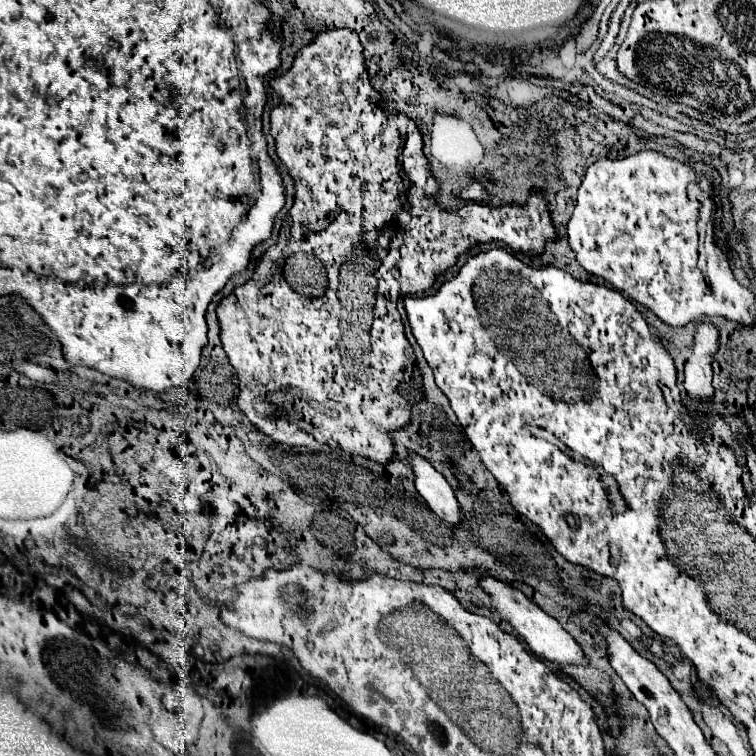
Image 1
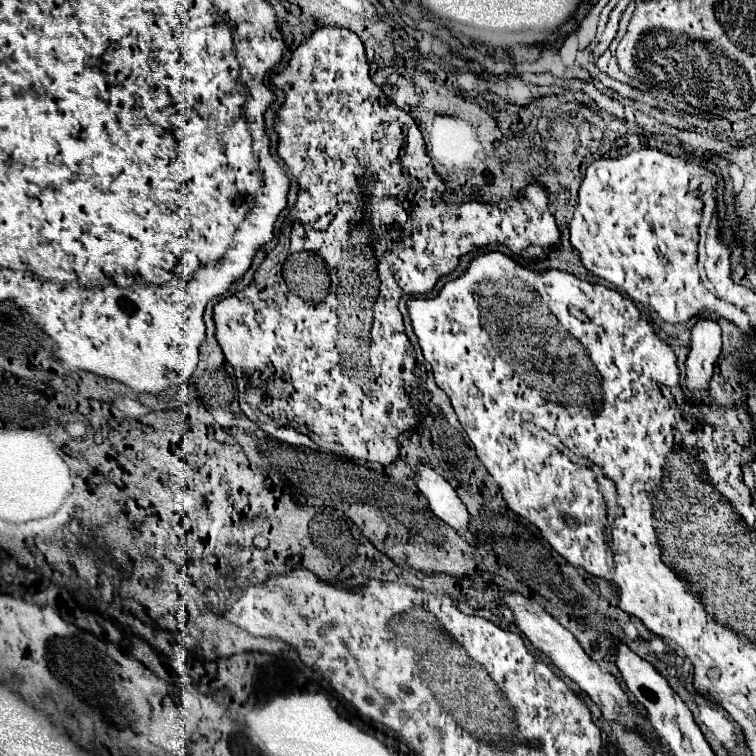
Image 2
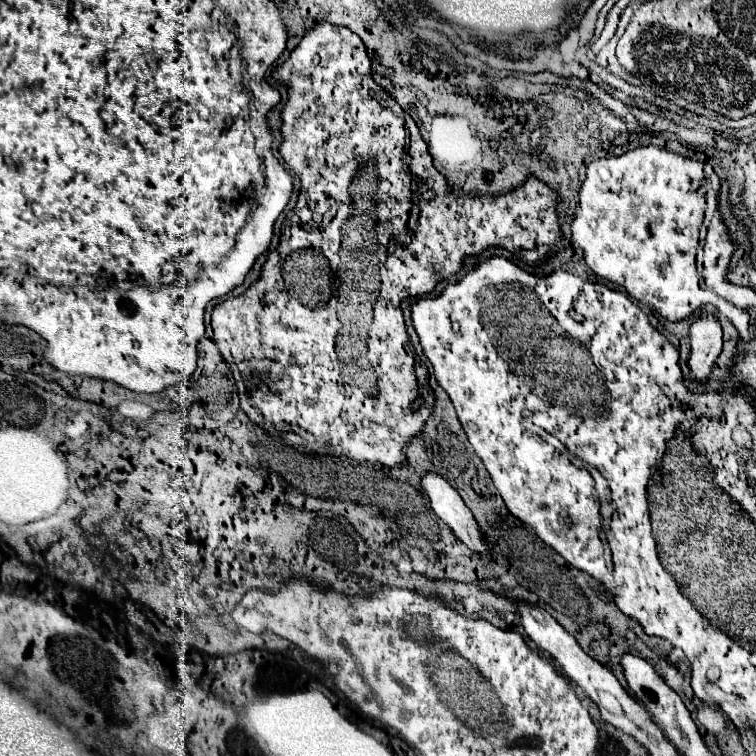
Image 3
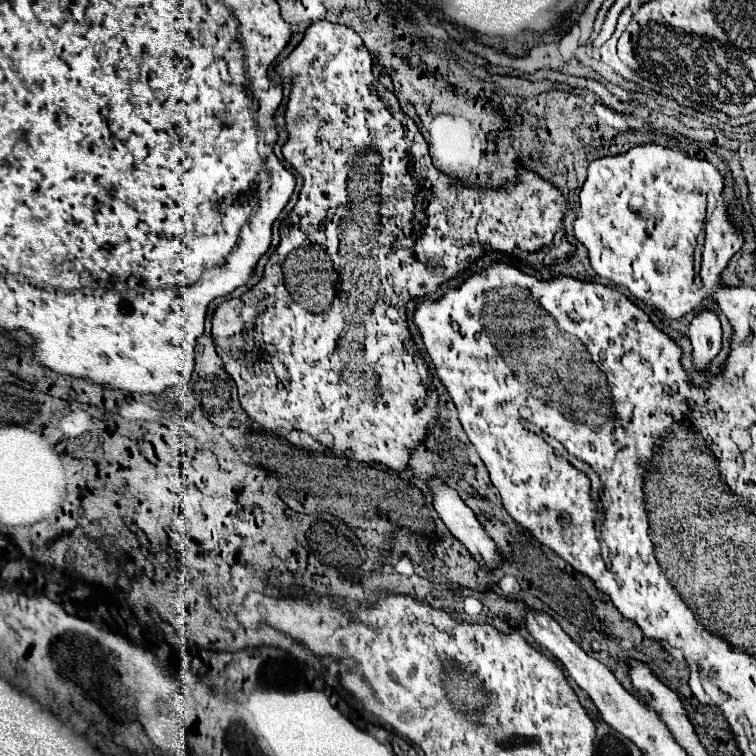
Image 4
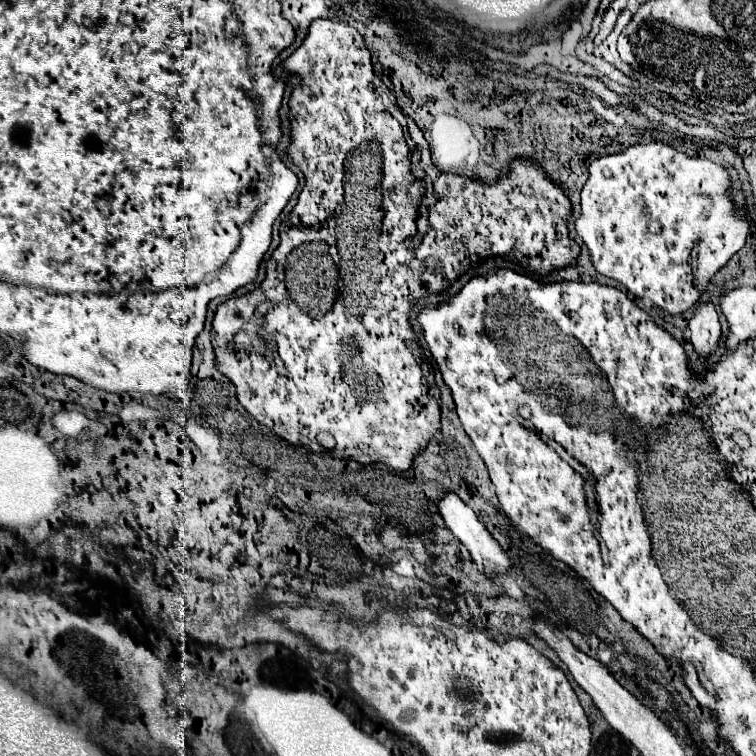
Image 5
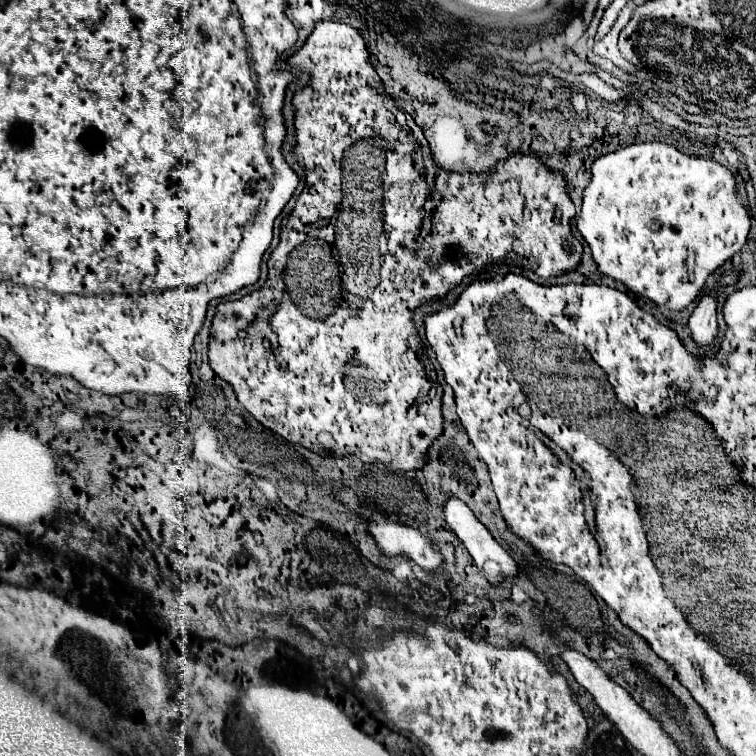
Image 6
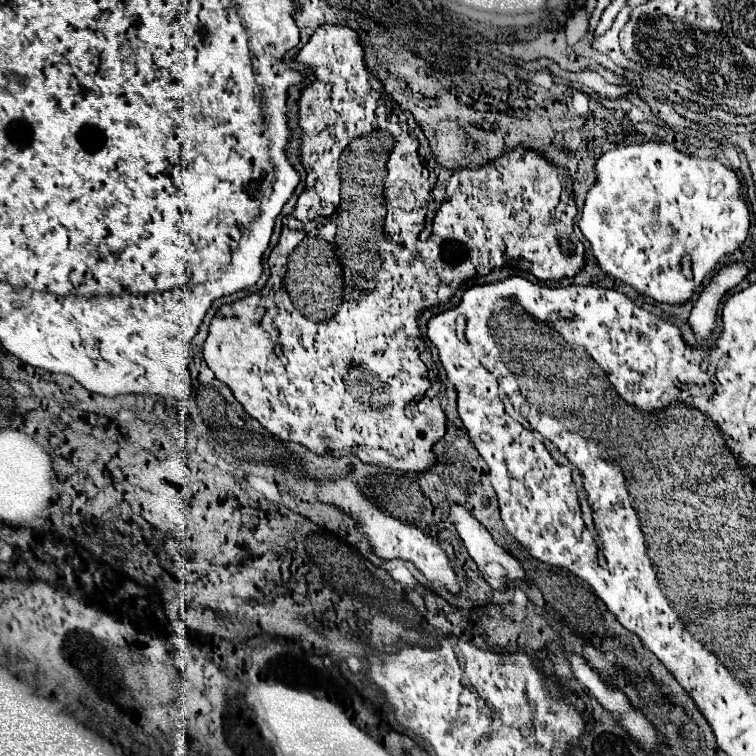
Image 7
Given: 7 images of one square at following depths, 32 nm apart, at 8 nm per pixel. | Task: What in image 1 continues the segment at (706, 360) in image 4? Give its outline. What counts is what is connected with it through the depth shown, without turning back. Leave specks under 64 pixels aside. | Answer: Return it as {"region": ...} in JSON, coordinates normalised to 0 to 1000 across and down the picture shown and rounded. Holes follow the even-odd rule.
{"region":[[[923,429],[918,439],[915,471],[907,476],[905,513],[915,529],[942,524],[942,479],[950,466],[952,439],[944,429]]]}

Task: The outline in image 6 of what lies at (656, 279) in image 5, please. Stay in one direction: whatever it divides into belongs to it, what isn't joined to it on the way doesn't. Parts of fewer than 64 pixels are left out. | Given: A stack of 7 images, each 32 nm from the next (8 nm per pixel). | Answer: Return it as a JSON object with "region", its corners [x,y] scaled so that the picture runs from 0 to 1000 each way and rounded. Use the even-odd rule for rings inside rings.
{"region":[[[854,188],[804,201],[783,217],[783,241],[772,251],[770,283],[762,296],[796,362],[823,373],[844,392],[902,410],[921,397],[934,368],[987,323],[992,286],[974,262],[974,238],[960,220],[939,209],[907,206],[886,190]],[[910,333],[918,333],[915,360],[907,354]]]}

